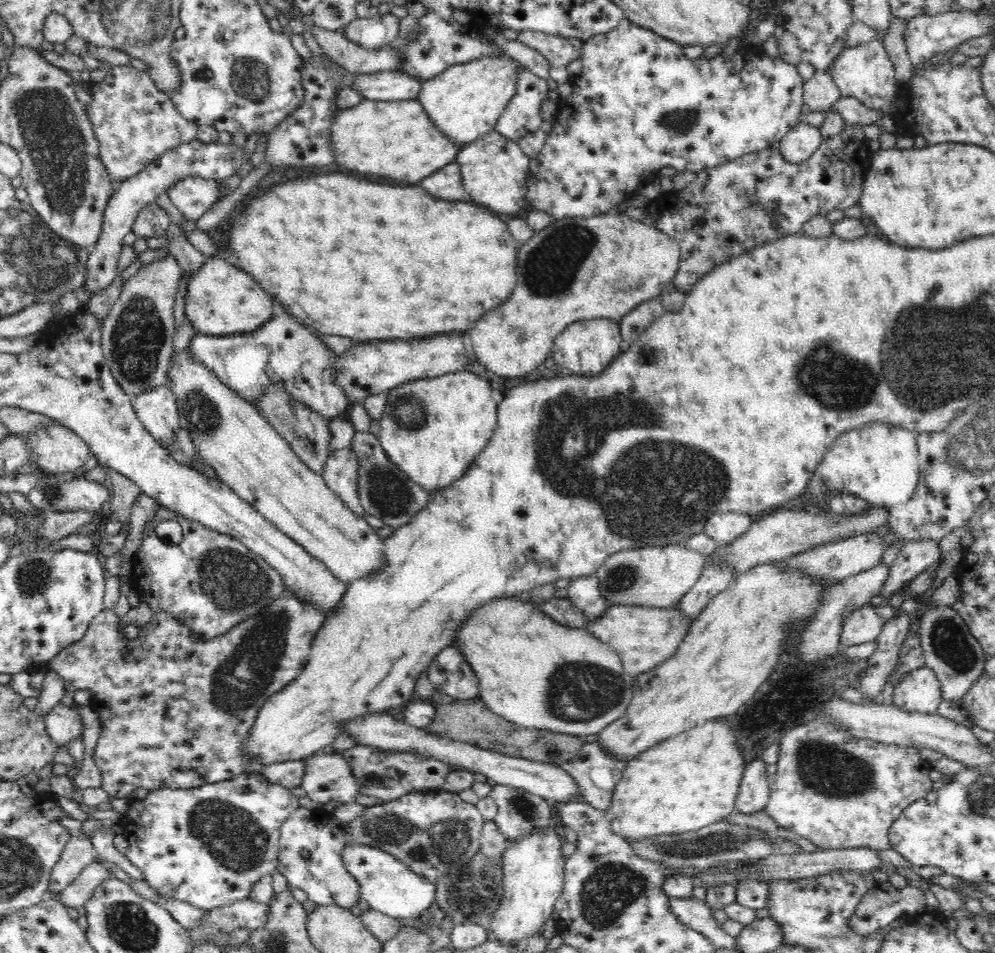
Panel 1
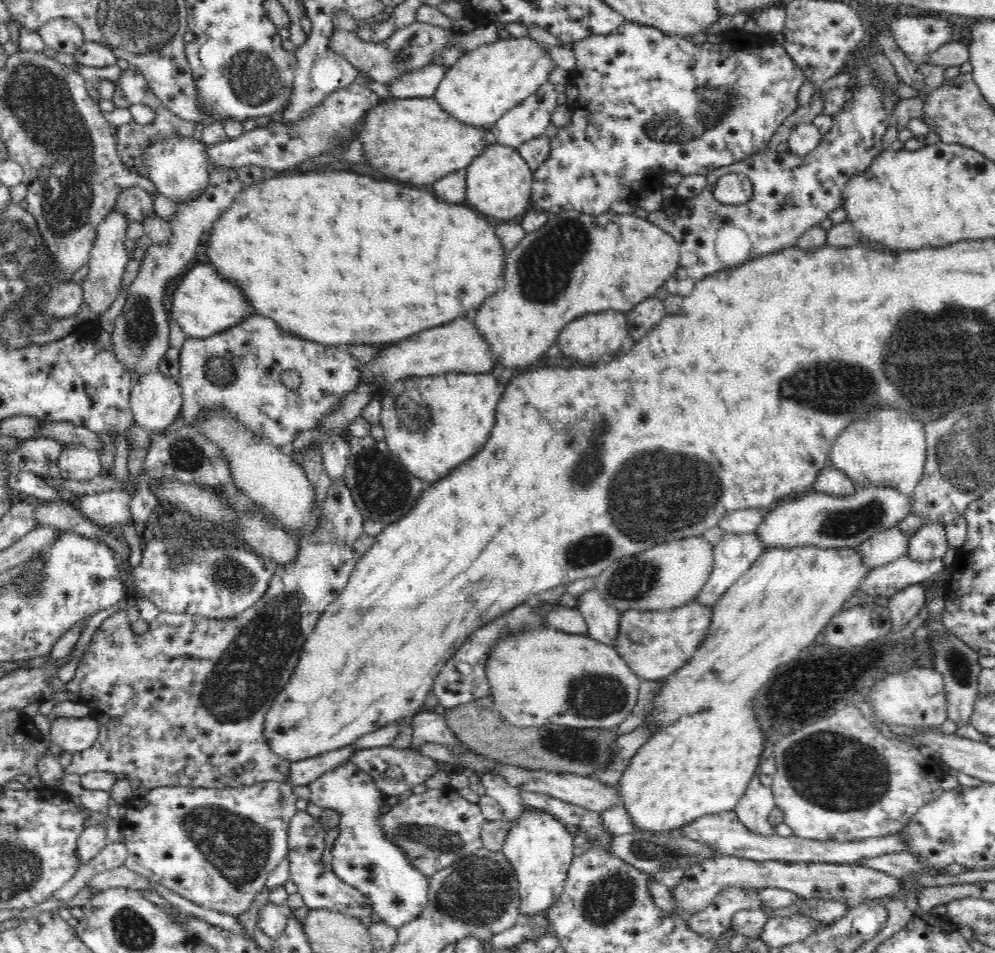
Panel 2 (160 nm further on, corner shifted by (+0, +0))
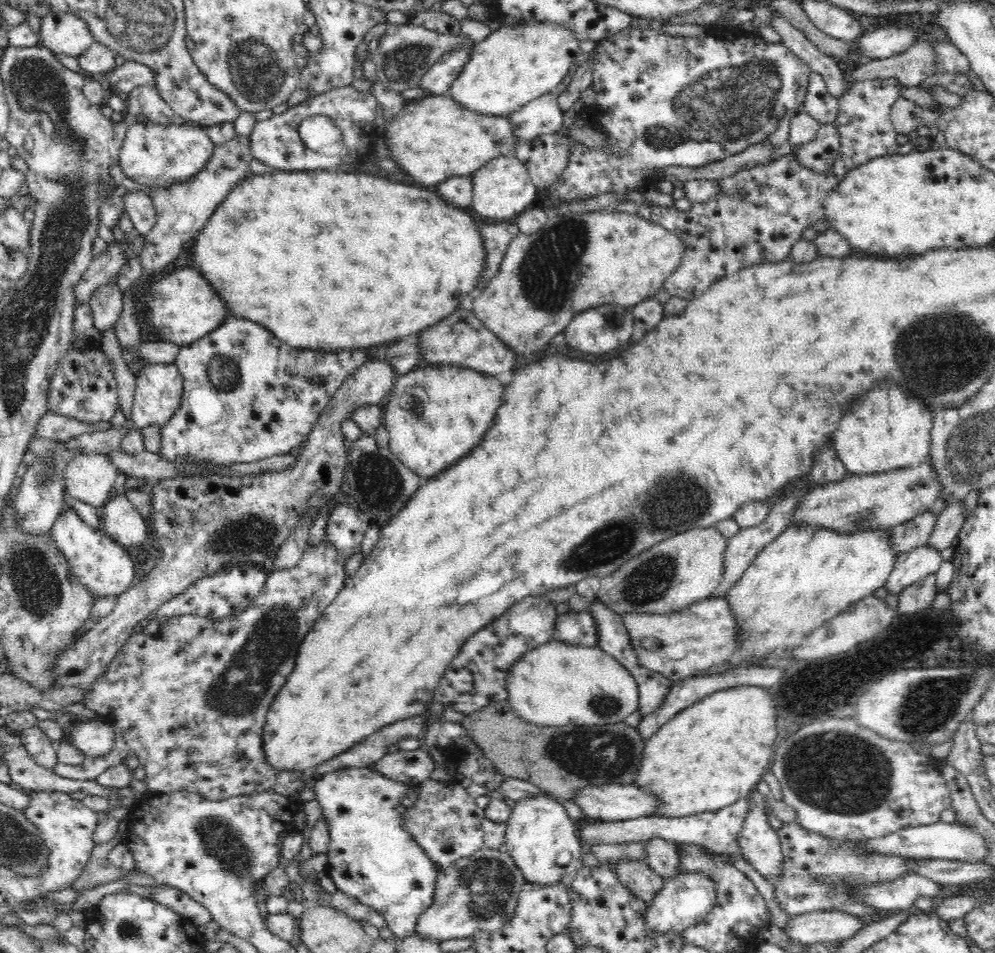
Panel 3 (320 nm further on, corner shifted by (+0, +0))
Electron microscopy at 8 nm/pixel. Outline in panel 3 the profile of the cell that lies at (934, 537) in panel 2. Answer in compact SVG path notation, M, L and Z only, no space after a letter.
M965 499L952 501L938 515L939 519L928 545L940 551L953 546L954 539L958 536L970 512L972 510L967 507Z

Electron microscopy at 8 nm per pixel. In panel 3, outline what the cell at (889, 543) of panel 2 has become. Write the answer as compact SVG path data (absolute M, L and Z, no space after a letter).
M927 509L924 514L895 526L891 530L891 543L897 552L910 552L919 546L928 545L939 514Z

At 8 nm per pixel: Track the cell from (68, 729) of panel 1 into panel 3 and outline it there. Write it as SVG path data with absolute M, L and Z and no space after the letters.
M101 719L91 720L70 729L69 739L87 757L100 758L115 745L115 730Z

